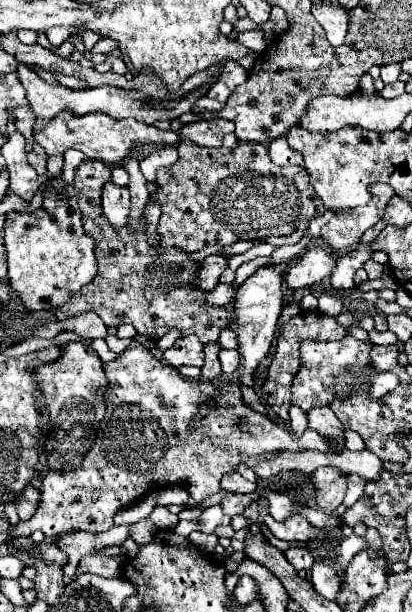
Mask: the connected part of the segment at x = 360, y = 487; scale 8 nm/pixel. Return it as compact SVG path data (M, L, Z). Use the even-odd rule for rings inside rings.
M349 474L347 476L347 496L345 496L343 504L353 506L353 502L357 502L361 498L361 494L365 490L365 484L367 484L367 480L361 480L361 476Z

